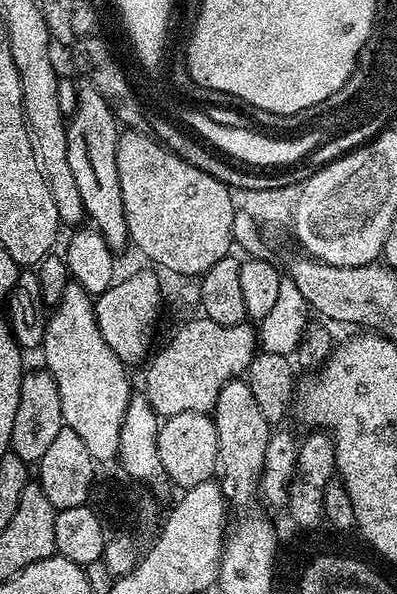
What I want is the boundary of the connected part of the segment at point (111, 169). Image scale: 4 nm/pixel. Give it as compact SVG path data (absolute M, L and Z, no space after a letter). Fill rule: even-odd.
M87 83L79 86L76 95L76 112L71 114L66 143L66 159L70 159L70 171L78 182L78 192L82 195L82 207L87 220L97 233L106 239L113 251L120 251L129 244L126 227L126 207L122 207L122 183L118 183L118 155L116 144L122 136L121 126L112 109L102 99L94 86Z

